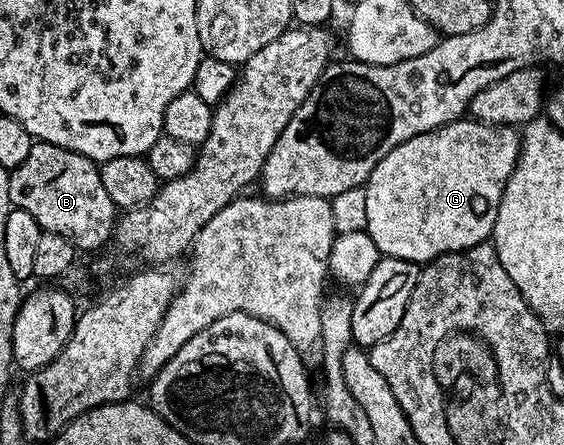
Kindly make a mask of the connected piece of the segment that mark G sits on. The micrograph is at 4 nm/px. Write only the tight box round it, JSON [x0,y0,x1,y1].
[365,118,521,266]

